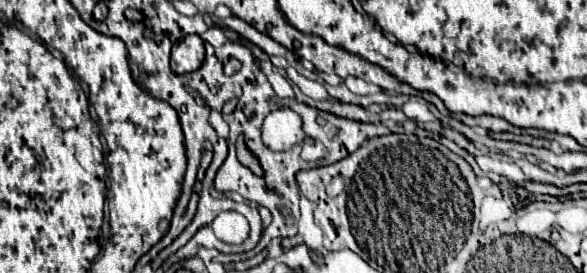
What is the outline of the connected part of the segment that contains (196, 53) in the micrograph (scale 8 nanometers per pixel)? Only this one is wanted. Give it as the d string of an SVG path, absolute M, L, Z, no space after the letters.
M185 35L171 49L171 71L175 75L185 75L197 71L205 59L203 39L199 35Z

